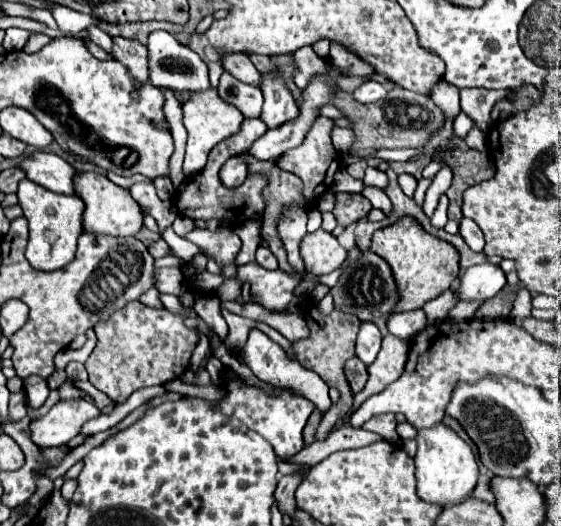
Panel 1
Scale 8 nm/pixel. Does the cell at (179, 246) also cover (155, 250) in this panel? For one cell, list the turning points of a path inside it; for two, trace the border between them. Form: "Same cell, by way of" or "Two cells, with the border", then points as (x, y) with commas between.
Two cells, with the border (162, 237), (168, 243), (168, 246), (170, 246), (171, 253), (173, 254), (173, 256)

